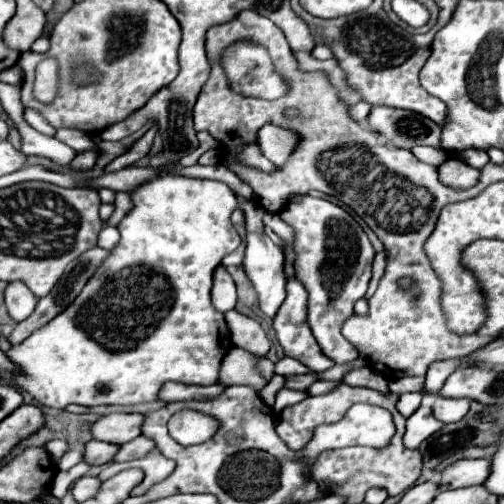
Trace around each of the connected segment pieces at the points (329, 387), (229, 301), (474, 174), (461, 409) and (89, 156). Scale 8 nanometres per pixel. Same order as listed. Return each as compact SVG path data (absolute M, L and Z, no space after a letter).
M318 380L307 389L307 393L309 393L309 395L323 395L335 389L337 385L338 382L335 381Z
M219 265L217 271L215 271L215 275L213 275L211 301L213 301L213 307L215 307L219 313L227 313L227 311L235 309L235 303L237 303L235 283L233 283L231 275L227 273L227 269L225 269L223 265Z
M447 159L439 167L439 179L441 179L441 183L445 183L449 187L455 187L455 189L467 189L467 187L475 185L477 177L479 177L477 169L465 165L461 161L455 161L455 159Z
M437 397L433 403L433 413L443 423L455 423L457 419L463 419L469 411L469 399L445 399Z
M95 151L77 153L77 157L71 161L71 169L73 171L91 171L95 167L95 161L97 161L97 153Z

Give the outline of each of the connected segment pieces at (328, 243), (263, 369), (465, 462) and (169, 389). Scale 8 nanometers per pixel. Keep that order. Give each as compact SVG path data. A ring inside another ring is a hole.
M303 195L297 203L289 203L279 217L295 231L293 267L297 279L309 293L307 323L313 331L313 337L317 339L323 353L335 363L355 359L359 353L349 341L343 339L341 327L345 319L353 315L353 305L365 295L371 279L375 251L365 231L345 209L327 199L315 199L311 195Z
M259 359L257 365L255 365L255 369L263 375L265 381L269 381L275 375L275 363L271 363L269 359Z
M459 459L445 467L439 477L441 489L459 489L481 485L489 475L489 461L487 459Z
M165 383L159 391L159 401L171 403L171 401L189 401L189 399L213 399L217 397L225 387L223 385L183 385L183 383Z

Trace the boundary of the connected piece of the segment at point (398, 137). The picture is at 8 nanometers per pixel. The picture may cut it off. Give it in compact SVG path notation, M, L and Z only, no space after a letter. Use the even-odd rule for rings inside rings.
M373 107L367 117L367 127L401 149L411 149L415 145L439 147L441 127L415 111Z

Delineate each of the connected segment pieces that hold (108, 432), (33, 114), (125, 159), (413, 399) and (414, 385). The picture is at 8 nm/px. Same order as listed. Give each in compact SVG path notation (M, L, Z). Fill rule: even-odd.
M111 413L111 415L99 417L93 423L91 435L97 441L123 445L123 443L127 443L127 441L141 435L141 423L143 423L143 415L137 415L137 413L131 413L131 415Z
M25 109L25 119L27 119L27 123L29 123L33 129L37 129L39 133L43 133L43 135L55 135L55 129L53 129L41 115L37 115L37 111Z
M153 122L152 128L149 129L129 151L125 151L121 157L113 159L113 161L105 167L105 173L113 173L113 171L119 171L119 169L131 167L133 163L137 163L139 159L143 159L143 157L149 153L149 149L151 149L151 145L153 145L153 135L155 135L158 129L158 123Z
M401 395L397 409L401 411L403 417L411 417L413 411L419 407L419 403L421 403L421 395Z
M425 375L403 377L389 383L389 390L392 393L403 394L407 392L421 391L425 382Z

